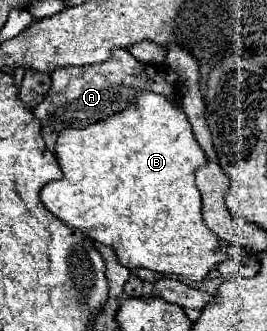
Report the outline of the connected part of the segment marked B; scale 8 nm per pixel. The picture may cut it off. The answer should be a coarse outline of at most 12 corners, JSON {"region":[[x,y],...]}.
{"region":[[185,112],[63,130],[41,202],[125,268],[201,282],[201,220]]}

